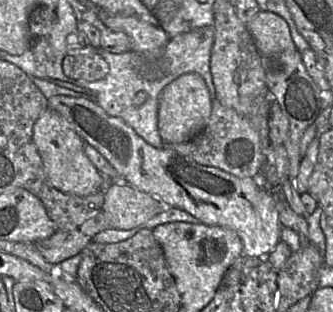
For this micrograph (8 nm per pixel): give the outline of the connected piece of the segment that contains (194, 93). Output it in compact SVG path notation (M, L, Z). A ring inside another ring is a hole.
M185 73L165 86L158 97L158 129L165 146L190 140L207 124L212 110L212 98L196 73Z

